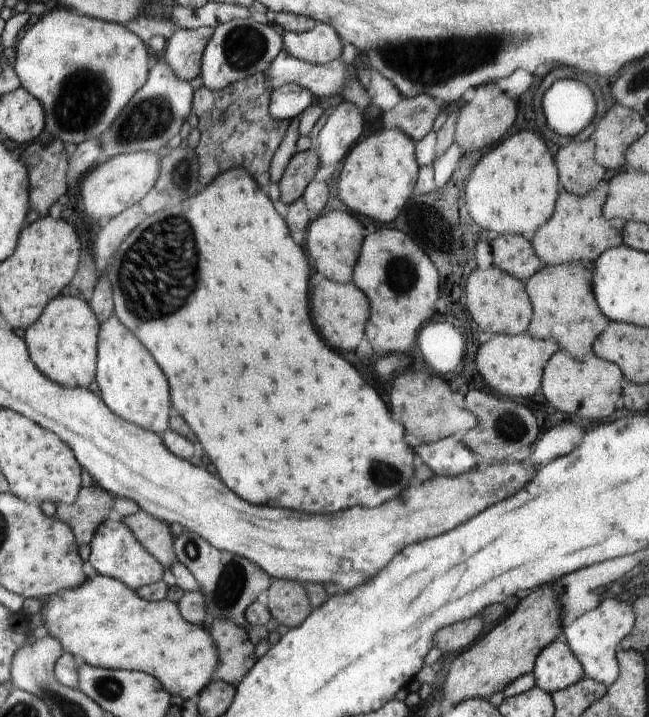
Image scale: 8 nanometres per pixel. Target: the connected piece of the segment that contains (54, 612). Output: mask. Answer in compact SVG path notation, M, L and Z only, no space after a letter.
M97 575L87 577L78 588L58 590L50 596L39 613L43 621L42 633L56 638L63 652L72 656L81 656L86 664L112 670L140 671L156 678L164 690L172 696L190 700L196 696L211 680L218 666L218 650L212 636L204 626L190 624L182 618L176 602L164 599L146 601L116 578Z

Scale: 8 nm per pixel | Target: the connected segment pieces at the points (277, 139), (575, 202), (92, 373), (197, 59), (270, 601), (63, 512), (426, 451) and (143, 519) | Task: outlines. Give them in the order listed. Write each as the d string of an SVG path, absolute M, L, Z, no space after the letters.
M266 70L240 82L234 82L219 91L210 90L204 85L193 90L191 112L198 116L197 127L200 130L200 142L195 148L200 164L200 186L208 186L214 178L232 168L244 168L254 178L264 176L268 172L268 183L282 180L288 162L297 153L301 114L291 121L278 120L270 116L268 106L272 88L266 86L264 74Z
M604 180L599 188L594 188L584 196L559 191L555 209L550 220L543 224L529 240L536 251L536 256L544 266L557 265L563 267L575 261L595 262L609 248L623 244L623 228L625 220L603 217L603 206L608 198L609 186Z
M60 294L48 302L40 318L25 329L24 338L32 362L46 378L64 386L88 388L96 378L98 333L98 320L89 303Z
M177 26L174 34L165 42L159 55L182 82L200 76L204 49L214 34L214 28L185 29Z
M272 579L263 601L279 624L291 628L300 626L313 611L306 588L298 581Z
M93 484L81 487L76 502L66 504L55 503L55 517L66 522L76 537L77 545L88 545L98 526L113 514L112 496L109 492Z
M449 436L436 442L415 446L418 460L421 460L440 477L467 473L478 462L476 455L458 437Z
M140 508L136 514L132 514L128 518L121 517L121 520L132 530L138 542L160 562L165 570L172 568L172 564L177 559L173 544L174 536L166 522L154 518Z

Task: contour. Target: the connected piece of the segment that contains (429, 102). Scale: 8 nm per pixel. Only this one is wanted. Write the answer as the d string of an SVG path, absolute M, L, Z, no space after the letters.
M419 94L414 98L401 97L398 104L384 112L384 126L398 128L415 143L422 140L440 114L441 103L435 98Z

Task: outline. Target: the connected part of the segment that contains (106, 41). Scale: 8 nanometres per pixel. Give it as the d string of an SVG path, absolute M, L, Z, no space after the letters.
M63 7L45 13L20 35L14 70L20 79L20 87L42 104L46 132L64 144L80 144L89 138L99 138L112 126L124 106L147 81L152 54L145 42L126 25L84 16Z

